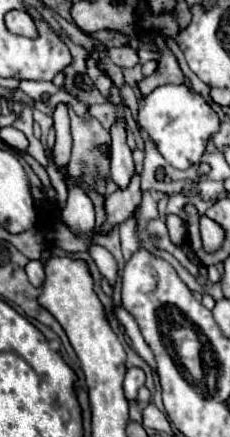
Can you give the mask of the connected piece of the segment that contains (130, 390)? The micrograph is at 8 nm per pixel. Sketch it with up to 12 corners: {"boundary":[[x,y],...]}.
{"boundary":[[127,369],[123,391],[127,401],[137,399],[145,383],[143,369]]}

